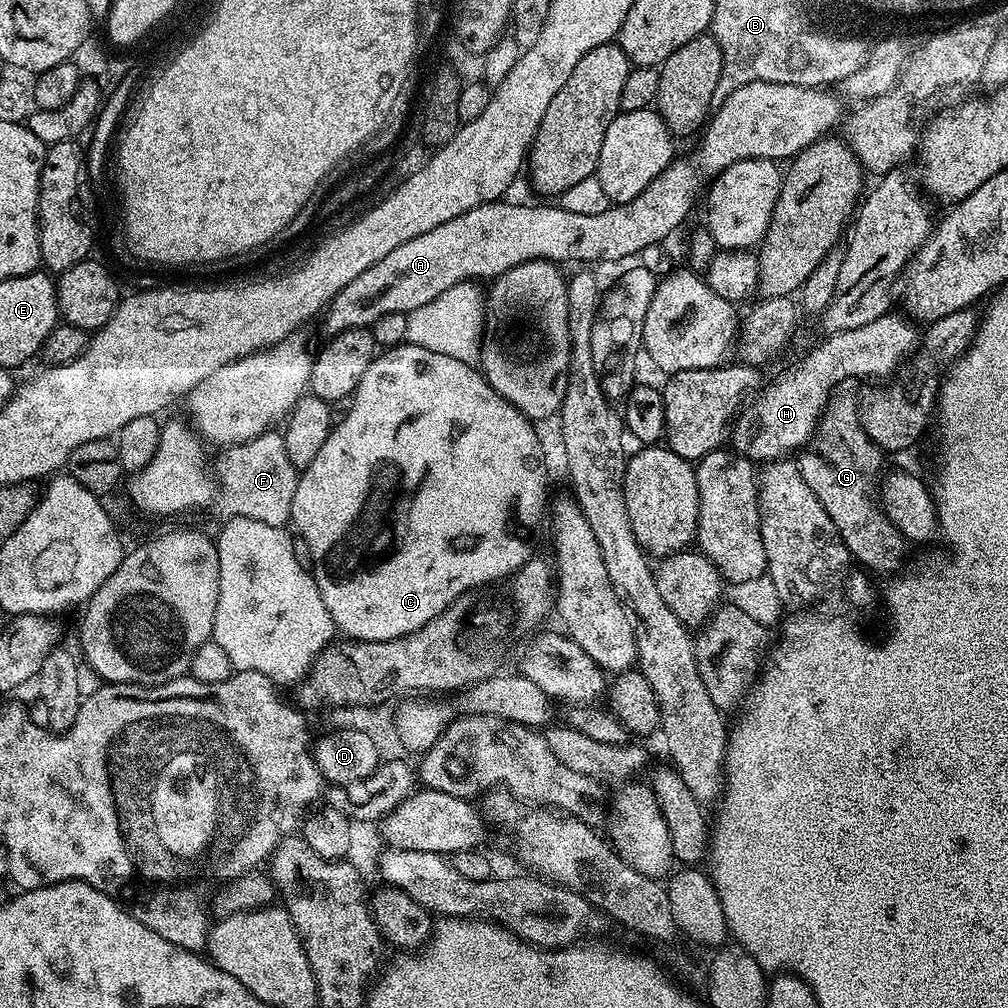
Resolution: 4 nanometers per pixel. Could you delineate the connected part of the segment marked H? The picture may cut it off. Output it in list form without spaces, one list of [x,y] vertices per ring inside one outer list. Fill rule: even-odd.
[[[889,314],[870,322],[866,326],[858,326],[858,330],[831,333],[817,348],[812,348],[793,368],[788,368],[773,384],[764,388],[764,393],[752,405],[741,407],[738,415],[730,425],[731,451],[737,456],[745,456],[753,462],[771,462],[787,457],[797,450],[803,449],[812,439],[820,413],[833,395],[832,388],[839,386],[843,380],[851,376],[884,376],[901,367],[902,361],[911,353],[918,340],[918,332],[903,317],[896,318]]]

